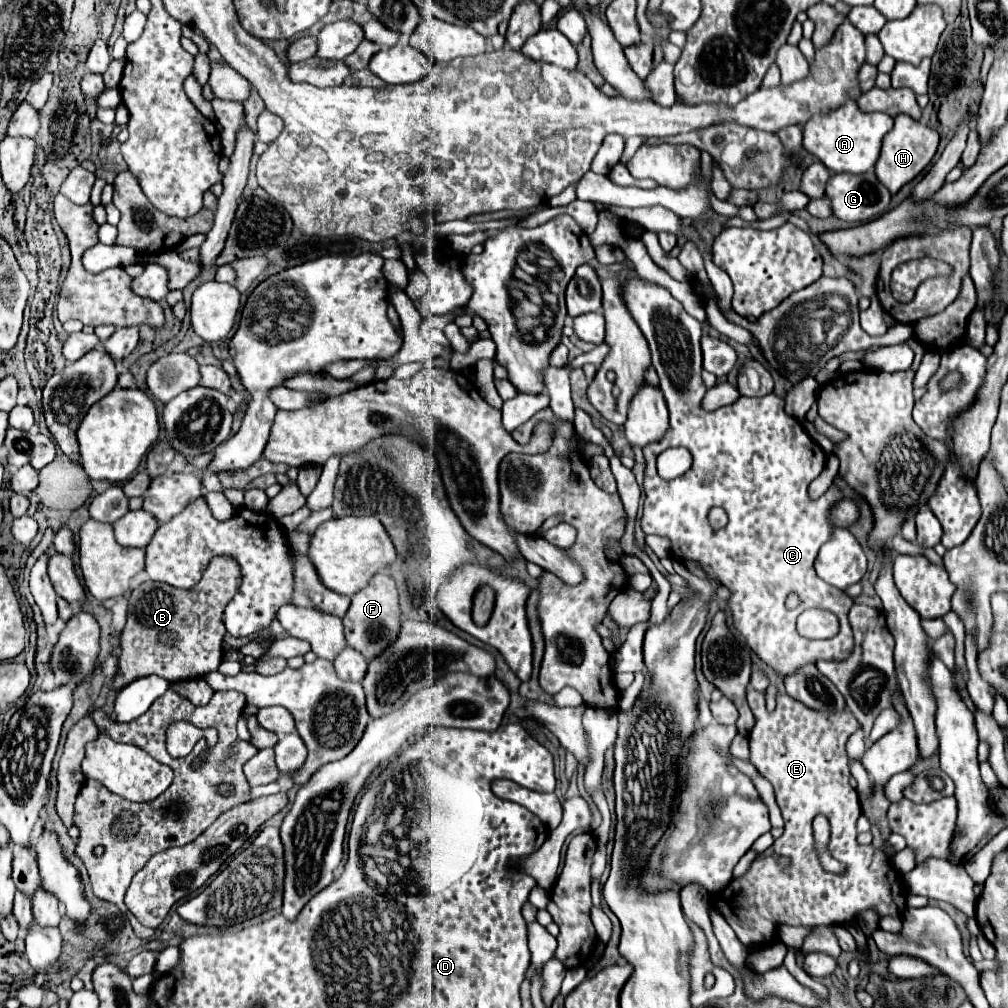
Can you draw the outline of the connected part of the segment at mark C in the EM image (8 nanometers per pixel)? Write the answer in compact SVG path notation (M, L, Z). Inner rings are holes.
M631 279L623 287L623 299L649 343L659 387L669 409L667 433L643 449L647 461L643 533L669 539L671 559L695 561L707 575L731 591L727 603L733 615L733 627L781 679L819 659L847 659L853 651L853 631L847 613L855 601L845 591L819 579L813 569L821 545L831 539L835 529L831 509L843 499L843 491L837 485L831 485L817 501L807 497L809 483L825 469L825 451L807 435L795 417L785 413L785 401L775 393L757 399L739 397L729 407L705 411L701 407L707 393L701 379L701 323L667 289L641 279ZM669 447L687 447L693 455L693 465L681 477L665 481L659 477L655 461ZM711 507L723 507L727 511L727 527L719 531L711 529L707 519ZM789 593L801 597L799 609L785 607ZM809 607L835 613L841 623L839 633L823 641L801 637L795 621Z

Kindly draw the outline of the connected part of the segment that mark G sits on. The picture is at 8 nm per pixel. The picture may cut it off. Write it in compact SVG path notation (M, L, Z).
M873 171L861 173L861 175L851 175L851 173L837 173L827 181L827 191L825 195L831 201L831 209L833 215L843 219L843 221L853 221L853 223L867 223L879 215L885 213L889 201L891 201L891 193L887 191L887 187L877 179L877 175Z

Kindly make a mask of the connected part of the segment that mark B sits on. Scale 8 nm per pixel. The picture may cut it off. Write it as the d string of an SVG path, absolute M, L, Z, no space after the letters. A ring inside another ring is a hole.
M215 555L199 585L189 591L159 581L145 581L133 589L129 597L127 625L121 631L119 673L125 679L115 679L113 687L123 687L133 679L151 673L175 683L215 671L223 659L221 643L227 633L221 615L235 591L239 591L241 579L241 567L231 555Z

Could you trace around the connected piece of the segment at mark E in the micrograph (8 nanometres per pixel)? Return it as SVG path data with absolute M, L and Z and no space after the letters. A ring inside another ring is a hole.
M755 689L747 691L749 707L757 719L753 731L749 733L749 745L751 745L751 763L759 769L759 773L771 781L775 789L775 799L781 809L781 815L785 819L785 833L775 839L773 851L777 855L785 855L791 859L791 867L787 871L781 871L775 863L775 857L767 855L761 859L755 859L749 867L749 871L737 879L733 879L723 893L717 893L711 897L711 905L723 915L723 919L733 927L739 941L747 949L761 949L767 943L777 941L779 927L785 925L821 925L827 921L827 925L841 925L847 921L855 921L863 909L875 907L879 915L893 915L901 917L905 909L905 883L899 873L895 873L887 857L873 849L873 845L859 845L857 843L857 829L855 823L861 815L861 805L857 791L849 785L849 761L845 753L847 739L859 729L859 721L851 715L851 711L813 711L805 707L803 703L791 699L789 695L777 695L777 707L773 711L767 711L765 707L765 693L759 693ZM823 813L830 823L831 837L829 851L837 861L845 865L845 873L829 873L819 865L817 853L815 853L815 841L813 841L813 829L811 821L815 815Z

